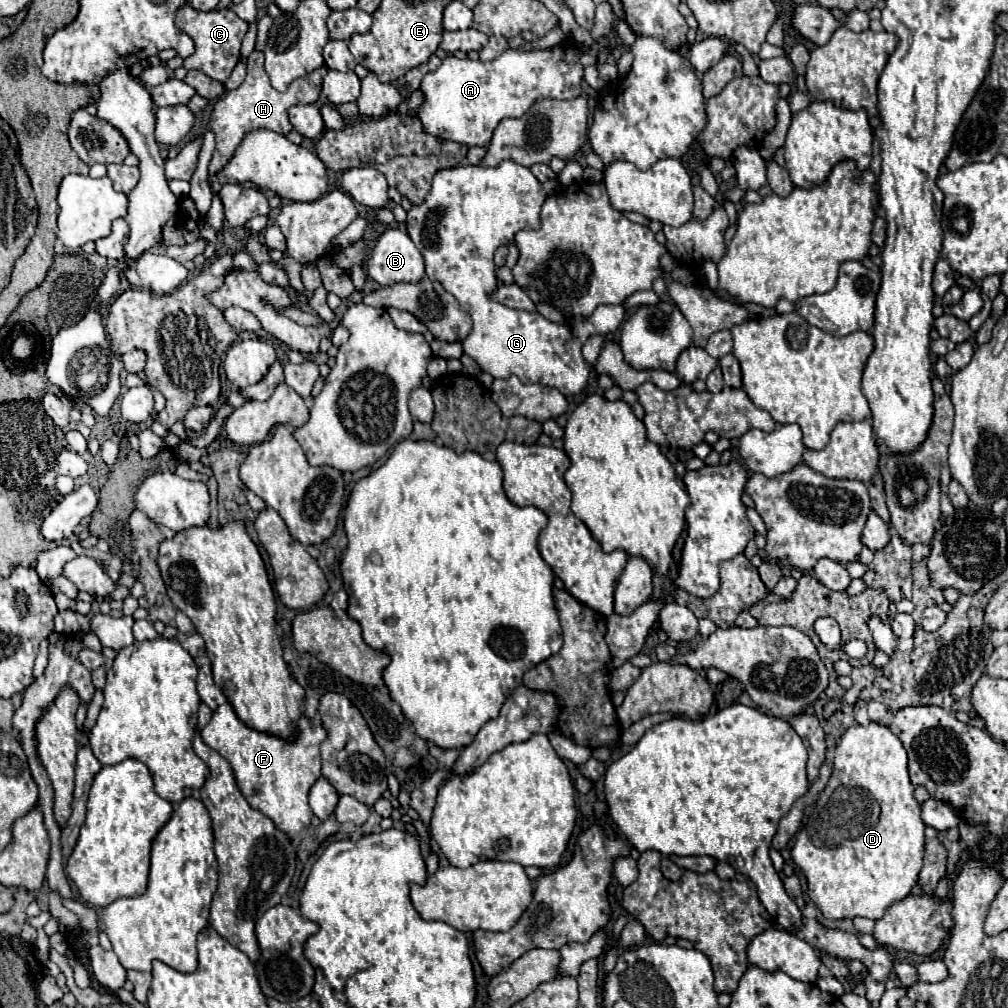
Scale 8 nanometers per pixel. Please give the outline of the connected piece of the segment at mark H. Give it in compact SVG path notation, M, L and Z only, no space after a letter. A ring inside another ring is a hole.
M253 50L251 56L247 58L245 82L239 88L235 88L231 92L225 92L225 98L221 96L215 102L209 126L217 134L217 146L215 146L215 152L213 152L213 160L209 164L209 174L211 176L217 174L225 166L225 162L229 162L229 158L235 154L235 150L243 142L243 138L247 134L255 132L255 130L273 130L277 134L287 136L293 130L293 126L289 122L289 116L287 116L287 110L295 104L313 104L313 102L317 102L319 94L321 94L321 82L323 82L323 76L327 74L327 70L329 70L327 66L321 66L321 68L313 70L311 74L293 80L289 84L287 92L277 92L269 84L269 76L263 68L263 52Z

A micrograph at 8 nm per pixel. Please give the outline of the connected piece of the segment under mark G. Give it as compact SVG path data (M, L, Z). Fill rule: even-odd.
M511 160L501 162L497 168L483 168L483 166L447 168L435 174L427 198L421 204L415 204L407 212L407 232L425 258L427 276L431 280L439 280L441 286L457 298L461 308L469 312L473 320L473 330L463 340L463 348L465 348L465 354L471 356L481 366L483 372L491 374L493 378L503 378L503 380L507 380L509 376L517 376L523 384L539 382L543 386L553 386L563 394L577 394L583 390L587 376L589 376L589 364L585 364L581 356L581 346L593 334L615 332L625 320L627 308L623 304L599 306L583 322L570 318L570 320L565 319L561 324L555 324L543 318L539 312L531 314L531 312L515 310L515 308L509 308L491 300L491 294L497 290L495 264L493 264L495 250L501 244L513 242L513 236L519 230L539 230L541 226L539 214L541 214L541 206L545 198L547 194L543 186L539 184L539 180L531 174L531 170Z

